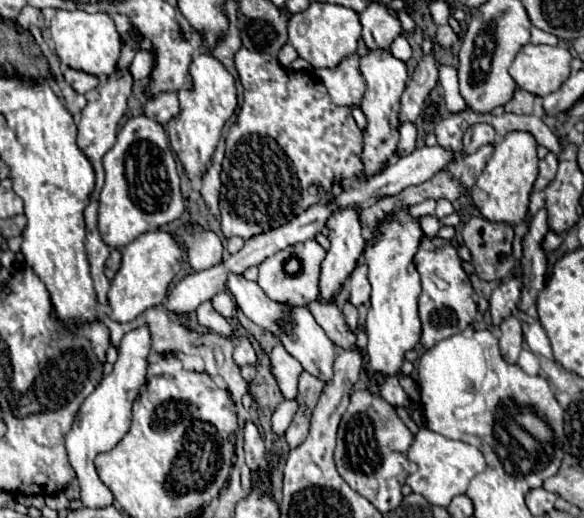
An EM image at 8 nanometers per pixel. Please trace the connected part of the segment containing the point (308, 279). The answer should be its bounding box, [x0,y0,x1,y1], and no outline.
[258,239,326,305]

